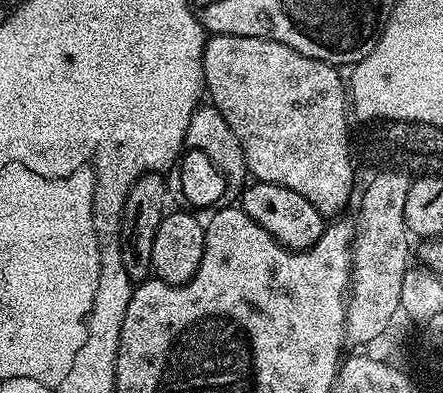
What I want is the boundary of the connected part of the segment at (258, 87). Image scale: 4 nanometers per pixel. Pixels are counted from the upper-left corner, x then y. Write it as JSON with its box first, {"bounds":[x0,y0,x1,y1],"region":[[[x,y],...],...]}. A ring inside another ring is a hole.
{"bounds":[204,35,353,213],"region":[[[215,35],[211,36],[206,42],[205,42],[205,47],[204,47],[204,78],[205,78],[205,84],[207,87],[207,90],[210,89],[212,93],[212,97],[214,100],[212,100],[213,106],[216,107],[221,114],[224,116],[228,126],[230,127],[231,131],[233,132],[233,135],[235,137],[235,140],[240,148],[240,151],[243,155],[243,162],[246,164],[246,171],[253,176],[251,177],[253,180],[259,181],[261,183],[277,183],[279,187],[289,187],[291,191],[297,191],[299,195],[305,195],[307,199],[312,200],[313,203],[316,204],[317,208],[321,212],[324,213],[329,213],[328,211],[336,211],[340,207],[340,202],[343,201],[344,198],[347,197],[348,195],[348,190],[351,189],[352,187],[352,167],[353,164],[349,162],[348,160],[345,159],[343,156],[343,148],[341,145],[341,142],[343,140],[343,115],[340,115],[340,83],[337,82],[337,80],[340,78],[338,70],[333,64],[330,63],[324,63],[321,61],[321,59],[315,59],[314,62],[308,63],[310,60],[310,57],[306,57],[303,55],[301,59],[296,59],[298,56],[298,52],[295,55],[292,55],[294,49],[288,48],[286,51],[284,49],[287,47],[286,45],[282,45],[281,43],[278,44],[276,47],[268,47],[269,43],[271,42],[270,39],[261,39],[260,42],[258,43],[244,43],[244,36],[240,35]],[[320,147],[325,147],[326,151],[322,151],[319,153],[318,156],[308,159],[308,151],[312,151],[314,149],[318,149]]]}

